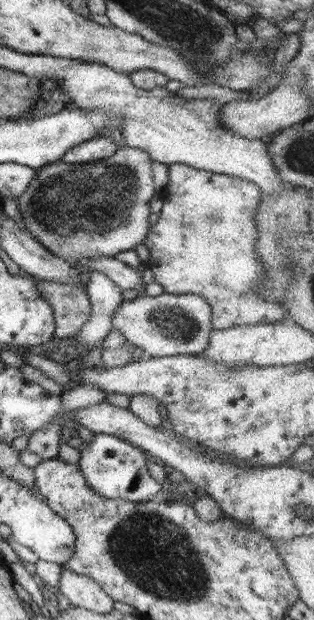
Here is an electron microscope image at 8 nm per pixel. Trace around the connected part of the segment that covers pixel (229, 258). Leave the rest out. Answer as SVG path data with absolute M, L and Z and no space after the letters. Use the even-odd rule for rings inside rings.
M173 164L167 166L168 183L167 187L163 189L161 193L165 202L165 206L160 211L157 224L151 228L149 235L145 241L143 241L141 250L145 254L145 265L151 269L154 275L154 281L163 286L165 293L182 294L190 293L200 295L203 297L212 310L212 329L229 329L237 327L239 325L255 325L255 324L271 324L275 322L281 322L288 315L287 309L279 304L273 304L259 298L258 291L262 286L264 278L263 264L258 260L255 243L257 243L257 224L254 222L255 213L257 213L257 207L261 203L262 193L257 185L249 183L239 177L229 177L223 175L223 173L209 172L208 170L195 169L183 164Z

